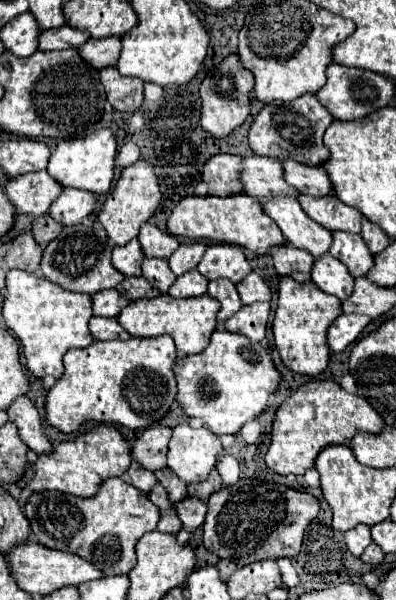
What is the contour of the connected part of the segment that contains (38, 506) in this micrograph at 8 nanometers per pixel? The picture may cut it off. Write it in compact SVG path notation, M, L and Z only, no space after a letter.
M111 478L101 484L99 492L91 498L75 498L71 494L59 494L59 492L41 492L33 494L27 500L27 514L31 522L31 532L33 538L53 550L67 550L83 560L93 560L93 566L101 570L105 576L117 576L117 574L127 574L135 566L135 542L157 528L159 522L159 510L151 504L151 500L133 488L125 478Z

